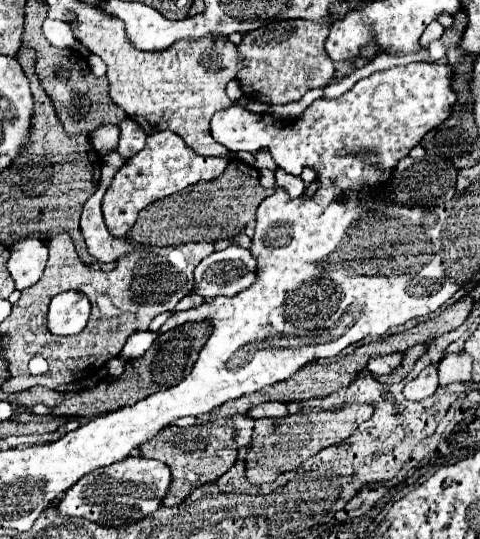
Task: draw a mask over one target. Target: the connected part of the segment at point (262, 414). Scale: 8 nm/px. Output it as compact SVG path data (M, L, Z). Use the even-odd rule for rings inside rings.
M263 402L261 406L253 406L249 410L251 418L285 418L287 406L283 402Z

